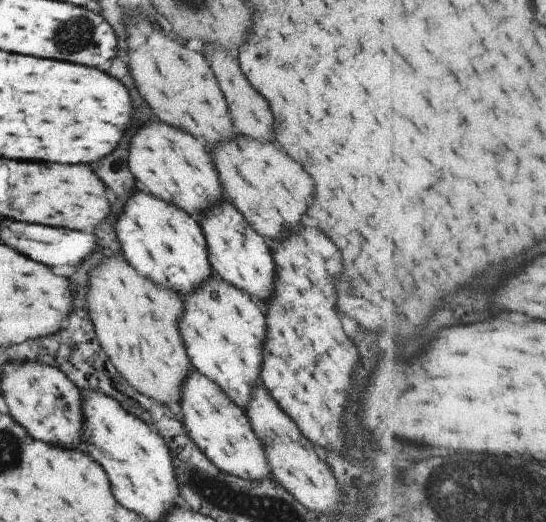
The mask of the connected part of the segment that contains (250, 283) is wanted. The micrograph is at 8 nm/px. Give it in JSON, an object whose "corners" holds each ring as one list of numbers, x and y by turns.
{"corners":[[225,200,220,205,210,207,199,218,202,233,206,238,208,257,215,275,222,281,232,283,232,287,246,291,250,297,256,297,256,302,270,303,276,289,274,289,274,260,268,243,252,229,252,225,244,219,244,215]]}

